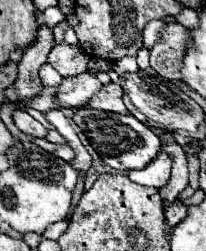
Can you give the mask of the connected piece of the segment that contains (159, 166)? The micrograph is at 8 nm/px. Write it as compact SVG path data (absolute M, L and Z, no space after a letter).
M160 150L160 154L154 158L154 162L148 164L144 170L128 170L128 178L142 186L160 188L170 178L170 164L172 164L172 158L168 158L168 154L164 154L164 150Z

